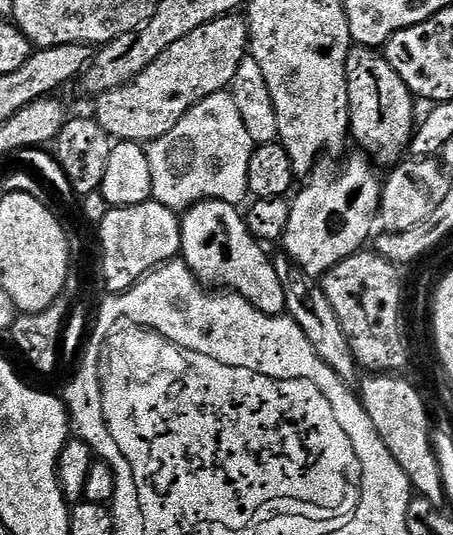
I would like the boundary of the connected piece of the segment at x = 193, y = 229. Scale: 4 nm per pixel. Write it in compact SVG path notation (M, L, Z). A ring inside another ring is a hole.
M202 201L193 205L181 216L180 227L180 248L181 258L183 259L188 271L195 276L195 278L204 277L204 261L208 257L206 253L206 239L210 235L216 233L218 227L226 227L228 237L230 237L229 247L232 247L232 259L236 263L232 263L232 269L236 269L236 277L244 279L244 283L248 287L241 289L243 293L246 289L254 289L256 295L247 295L246 298L250 301L257 312L266 313L269 315L276 315L276 307L278 307L278 297L276 297L276 281L272 273L276 270L275 264L272 259L268 259L264 253L264 248L257 238L255 238L248 229L247 220L243 217L242 213L235 206L227 204L225 201ZM260 301L260 303L256 303Z

